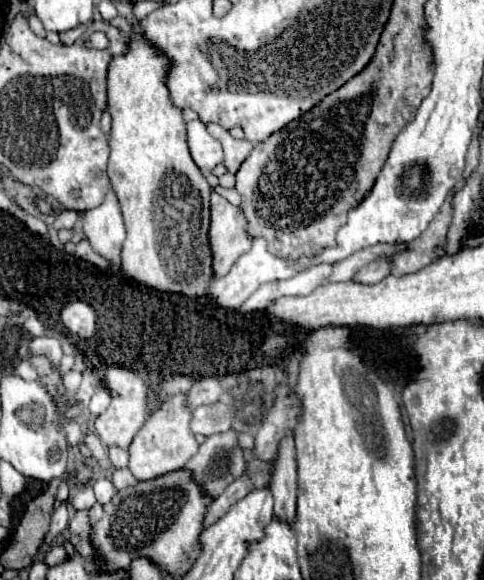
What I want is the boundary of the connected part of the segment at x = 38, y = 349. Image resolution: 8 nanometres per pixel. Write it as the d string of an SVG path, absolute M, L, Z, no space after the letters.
M36 337L30 339L30 355L46 355L54 367L60 365L62 359L62 349L60 341L54 337Z

